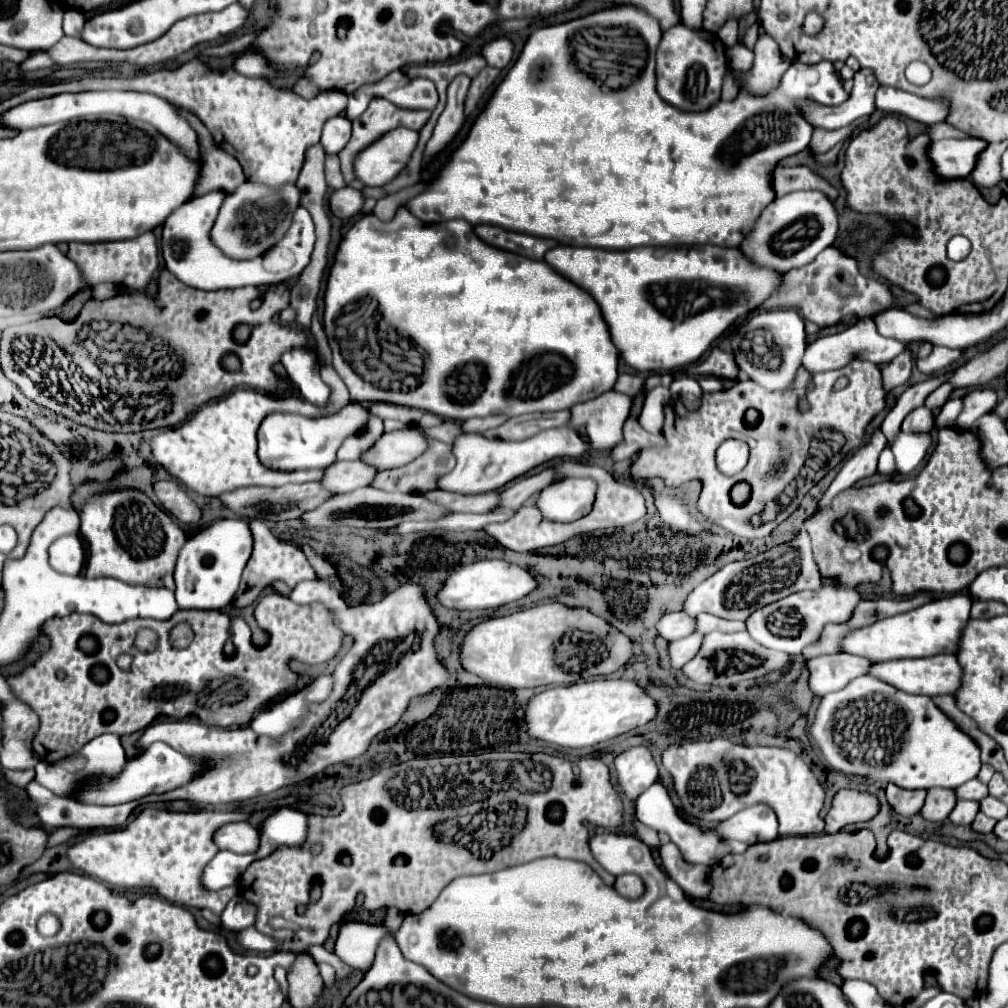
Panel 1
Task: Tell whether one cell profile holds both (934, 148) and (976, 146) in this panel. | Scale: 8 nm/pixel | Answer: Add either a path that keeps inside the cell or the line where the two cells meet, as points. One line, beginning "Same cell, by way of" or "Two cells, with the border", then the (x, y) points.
Same cell, by way of (955, 151)

